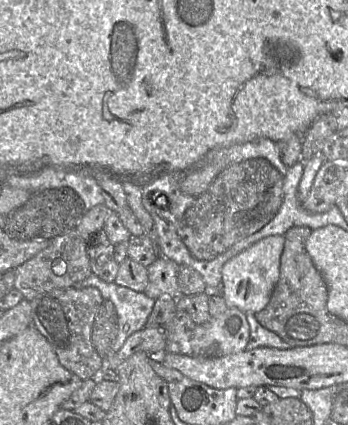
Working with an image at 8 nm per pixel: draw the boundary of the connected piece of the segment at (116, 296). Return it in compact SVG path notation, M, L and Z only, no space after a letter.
M95 274L75 284L74 287L78 289L95 287L101 292L104 300L110 300L115 305L119 317L119 334L113 345L115 354L123 347L129 336L146 326L156 303L155 299L143 292L136 292L115 282L107 283Z

